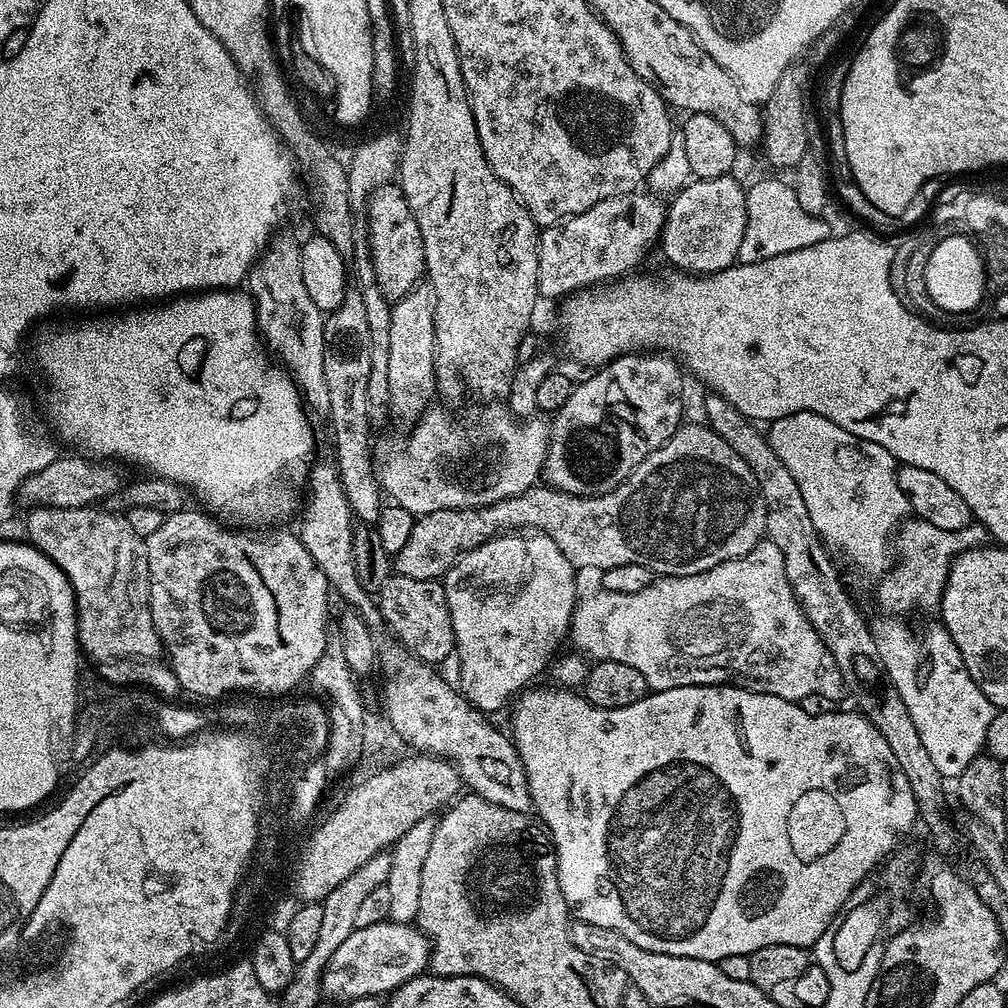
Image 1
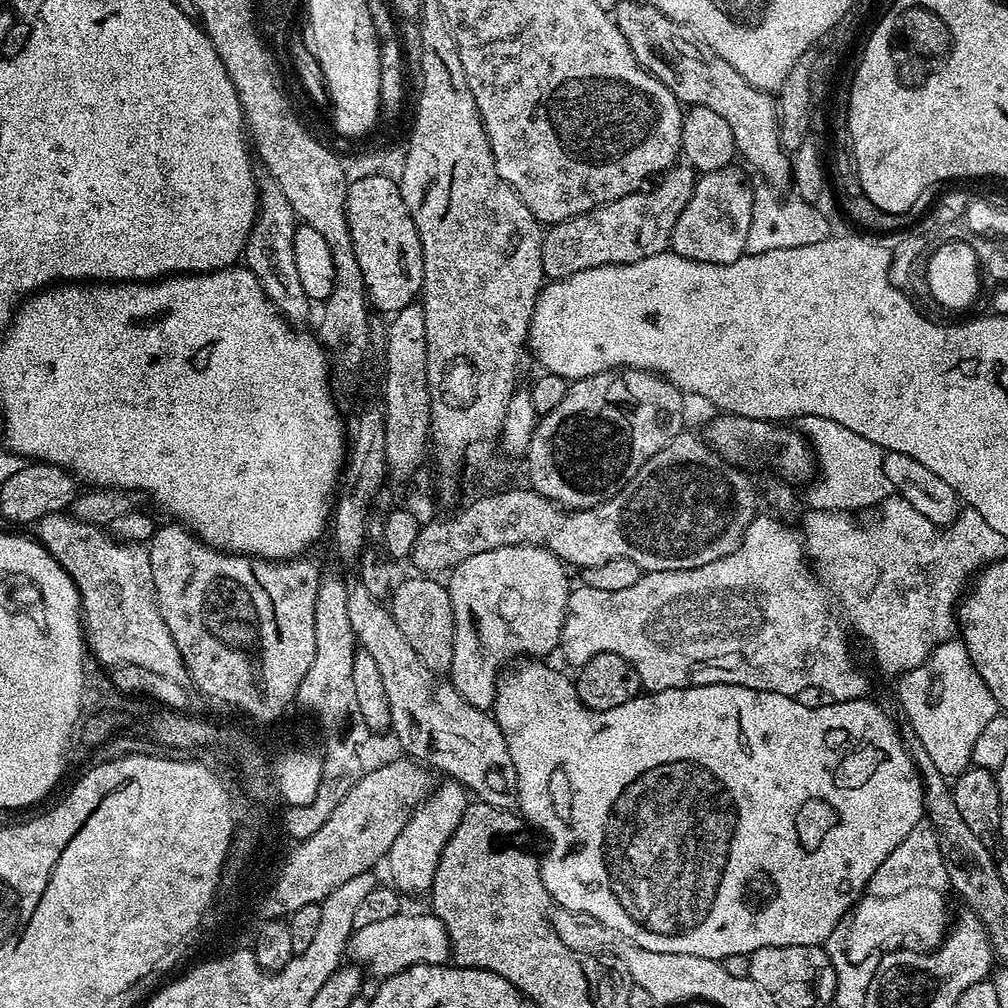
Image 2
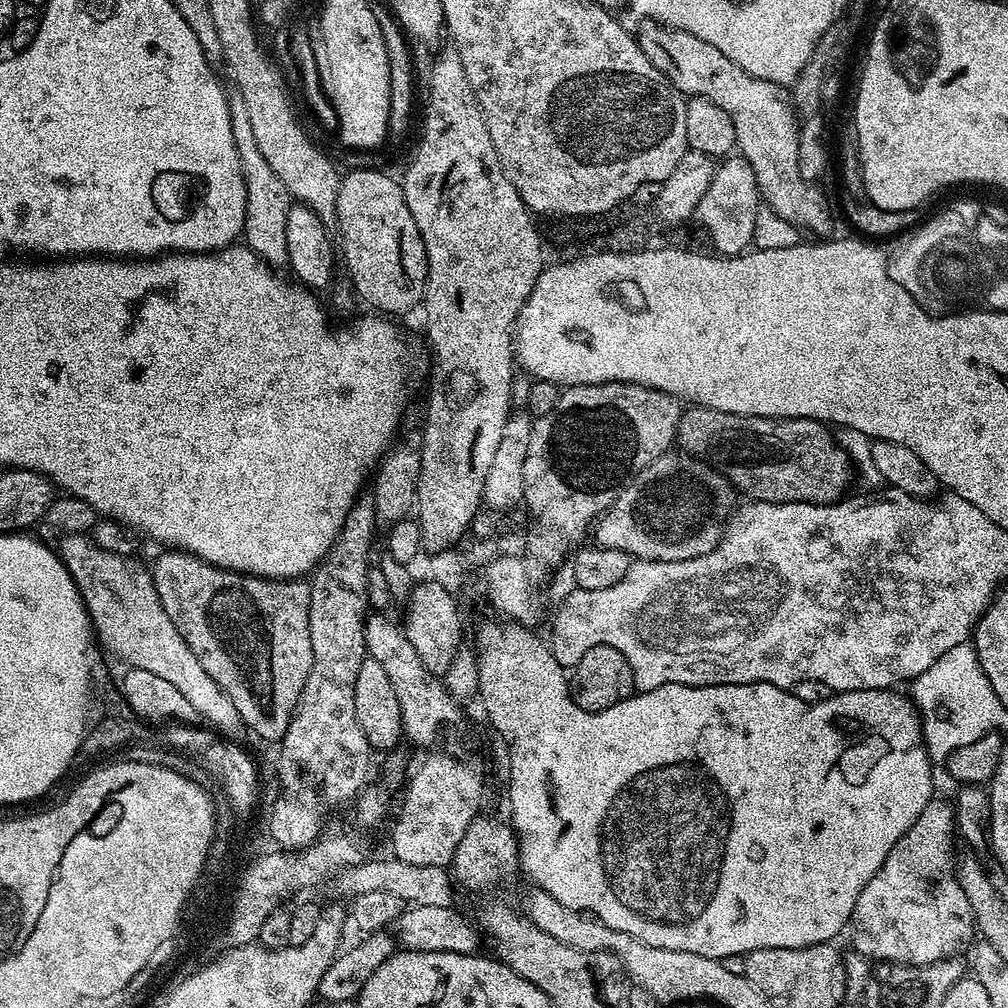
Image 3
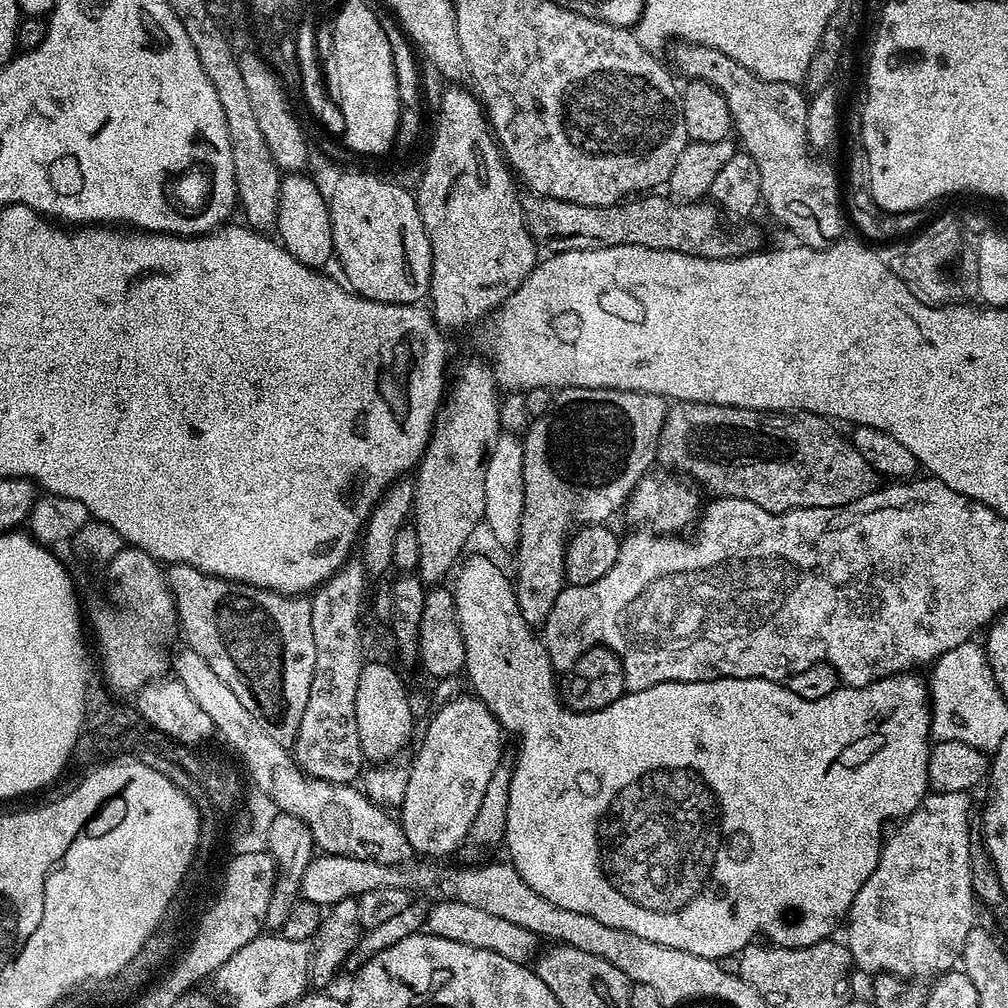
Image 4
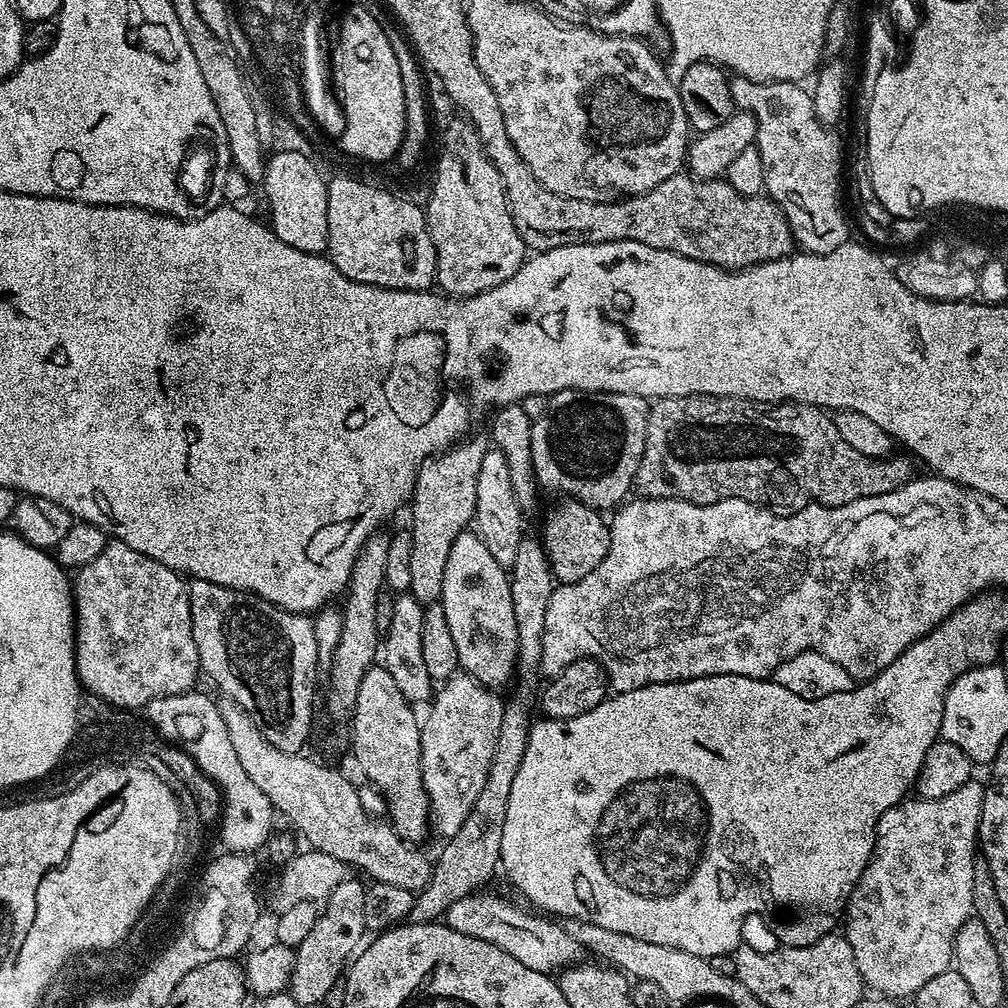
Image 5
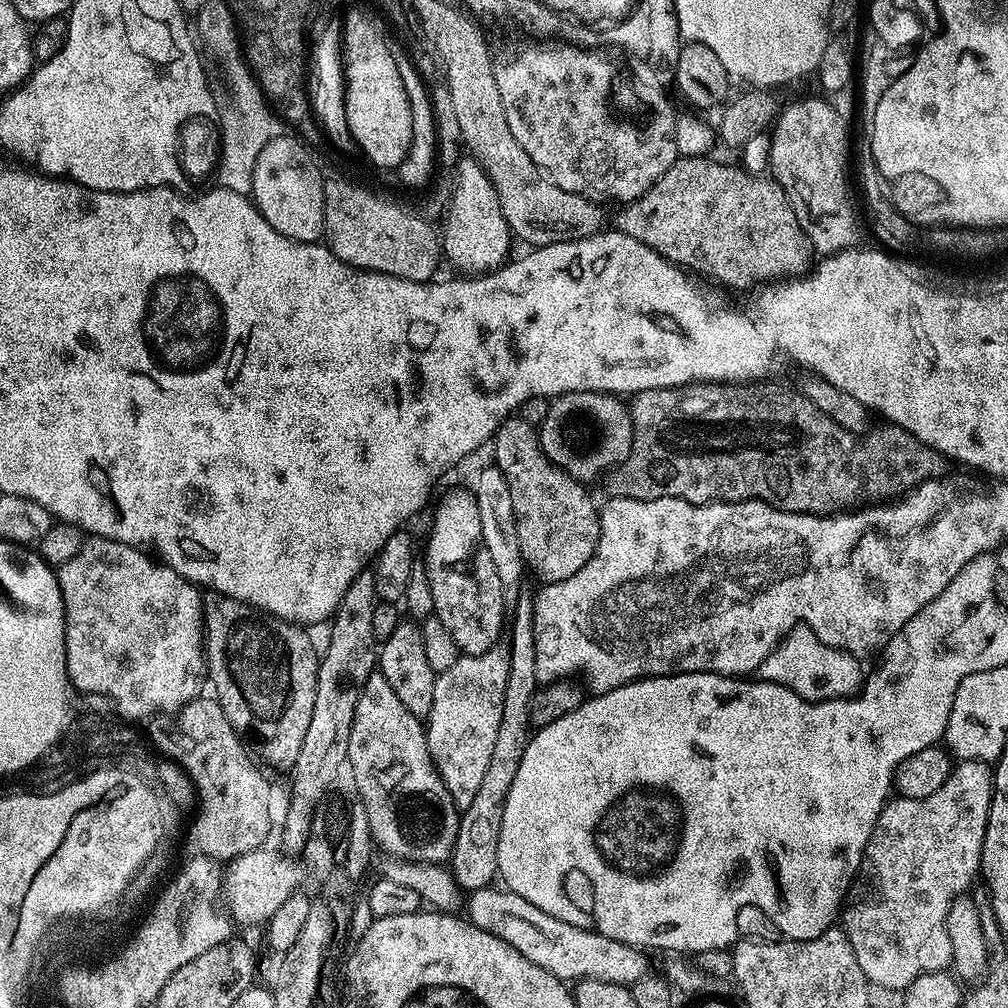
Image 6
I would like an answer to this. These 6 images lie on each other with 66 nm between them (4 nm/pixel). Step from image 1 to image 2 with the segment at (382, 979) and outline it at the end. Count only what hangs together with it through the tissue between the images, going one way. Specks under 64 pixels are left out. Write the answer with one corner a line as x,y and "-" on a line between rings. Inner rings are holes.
401,910
392,918
385,918
382,922
371,923
370,926
353,931
351,963
368,972
372,971
376,978
393,976
415,964
445,963
452,951
446,926
442,926
437,916
424,912

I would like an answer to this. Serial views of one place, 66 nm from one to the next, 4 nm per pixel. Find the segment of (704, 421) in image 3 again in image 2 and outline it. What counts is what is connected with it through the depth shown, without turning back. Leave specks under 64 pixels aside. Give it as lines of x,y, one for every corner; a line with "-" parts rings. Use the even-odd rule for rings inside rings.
716,414
705,426
702,436
728,464
735,464
743,469
747,469
748,464
769,464
770,467
784,472
783,479
789,485
807,485
818,471
812,445
799,431
787,432
784,428
787,427
771,420
751,420
731,414

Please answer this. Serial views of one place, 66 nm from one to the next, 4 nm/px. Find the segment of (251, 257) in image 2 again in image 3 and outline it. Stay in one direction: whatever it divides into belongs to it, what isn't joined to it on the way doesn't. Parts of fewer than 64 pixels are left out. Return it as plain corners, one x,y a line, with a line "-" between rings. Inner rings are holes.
237,90
228,97
228,109
230,110
230,130
234,134
234,146
238,150
238,158
242,166
242,178
246,182
246,218
244,219
244,230
242,233
243,243
253,252
258,254
261,260
268,263
273,270
280,270
288,264
288,251
286,250
286,218
290,214
294,199
274,172
269,162
266,162
265,155
258,148
257,139
254,138
253,124
250,123
249,111
246,102
242,100
242,94

